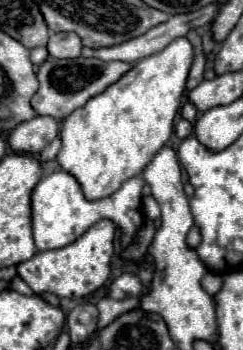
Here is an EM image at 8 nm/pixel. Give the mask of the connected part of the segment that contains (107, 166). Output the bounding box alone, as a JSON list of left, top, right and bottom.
[58,37,192,201]

